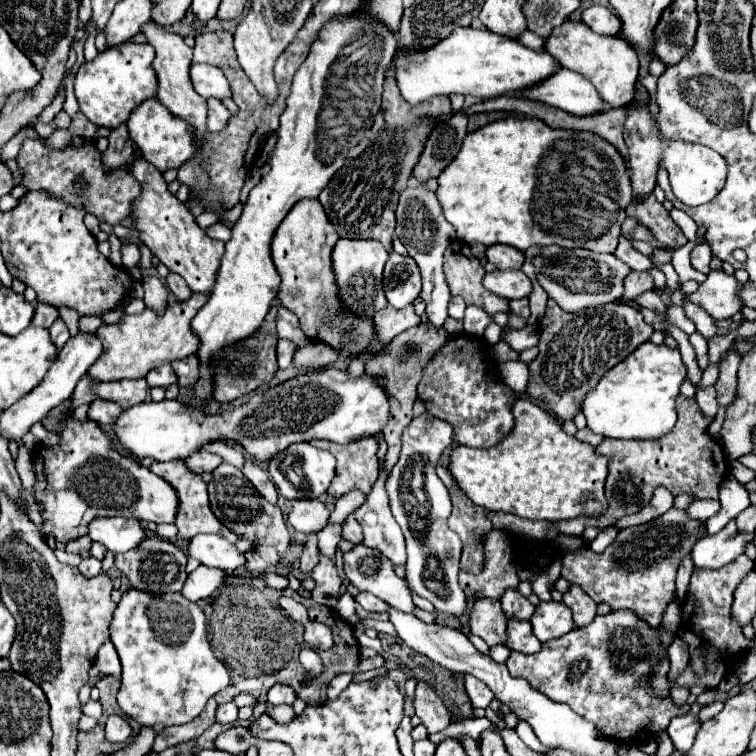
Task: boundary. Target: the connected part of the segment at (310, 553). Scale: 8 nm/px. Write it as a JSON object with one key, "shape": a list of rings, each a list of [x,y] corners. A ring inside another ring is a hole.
{"shape":[[[310,535],[306,539],[304,553],[300,557],[300,571],[302,573],[312,573],[312,569],[318,565],[318,539],[316,535]]]}

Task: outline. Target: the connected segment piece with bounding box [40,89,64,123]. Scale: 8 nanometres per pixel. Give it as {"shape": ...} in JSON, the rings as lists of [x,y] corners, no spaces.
{"shape":[[[60,89],[58,91],[58,95],[56,95],[56,99],[42,111],[42,115],[40,115],[40,121],[44,121],[44,123],[48,123],[48,121],[52,121],[60,111],[62,111],[62,103],[64,103],[64,91]]]}

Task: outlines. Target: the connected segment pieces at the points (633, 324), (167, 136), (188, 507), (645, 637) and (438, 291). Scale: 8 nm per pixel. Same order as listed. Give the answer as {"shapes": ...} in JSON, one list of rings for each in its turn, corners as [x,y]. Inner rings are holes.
{"shapes":[[[[548,299],[544,319],[538,323],[540,343],[538,355],[528,363],[530,381],[526,393],[554,411],[562,421],[572,421],[582,411],[584,395],[596,387],[606,369],[626,359],[640,343],[648,341],[652,327],[644,323],[644,317],[632,305],[608,303],[584,311],[562,311],[560,305]]],[[[148,99],[140,107],[136,107],[136,111],[132,111],[132,115],[128,117],[126,125],[128,125],[130,137],[138,145],[142,157],[162,173],[166,169],[178,169],[194,153],[192,127],[186,121],[176,119],[158,99]]],[[[176,459],[176,461],[168,461],[168,463],[158,463],[154,461],[152,467],[150,467],[152,473],[164,477],[172,487],[176,487],[178,491],[178,499],[180,499],[180,509],[178,509],[178,515],[176,515],[176,527],[178,527],[178,539],[182,541],[190,541],[194,535],[198,533],[218,533],[218,535],[224,535],[231,542],[235,542],[238,537],[232,531],[228,531],[216,517],[214,513],[210,511],[210,503],[208,503],[208,493],[206,493],[206,483],[200,479],[200,475],[196,473],[190,473],[184,465],[182,459]]],[[[610,611],[608,615],[598,615],[590,625],[582,629],[576,627],[560,639],[542,643],[542,649],[538,653],[526,655],[512,651],[506,665],[512,675],[528,679],[532,687],[536,687],[536,691],[544,691],[544,695],[550,697],[552,701],[566,703],[574,713],[596,723],[596,729],[608,739],[640,741],[664,731],[670,719],[686,715],[690,711],[688,703],[678,707],[670,695],[668,697],[654,695],[652,677],[654,669],[660,665],[660,655],[662,655],[662,641],[656,627],[648,627],[648,623],[636,619],[636,615],[628,611]]],[[[424,183],[414,189],[404,189],[400,193],[398,209],[396,209],[396,235],[404,243],[408,255],[418,263],[422,273],[422,293],[420,297],[426,303],[426,315],[428,321],[440,329],[448,317],[448,303],[450,303],[450,291],[444,277],[444,251],[450,245],[450,241],[456,239],[454,227],[444,219],[440,203],[436,199],[436,193],[430,191]]]]}

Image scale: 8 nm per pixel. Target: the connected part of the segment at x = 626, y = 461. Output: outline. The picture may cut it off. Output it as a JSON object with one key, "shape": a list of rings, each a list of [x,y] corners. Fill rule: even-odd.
{"shape":[[[678,399],[678,421],[674,429],[658,441],[622,441],[604,439],[596,453],[608,459],[606,499],[608,509],[598,517],[576,517],[552,523],[562,535],[580,537],[586,527],[612,527],[620,517],[632,515],[648,505],[654,489],[664,485],[672,495],[692,493],[696,499],[718,499],[718,487],[726,477],[726,455],[718,441],[706,435],[712,419],[706,419],[694,399]],[[600,449],[600,451],[598,451]]]}

